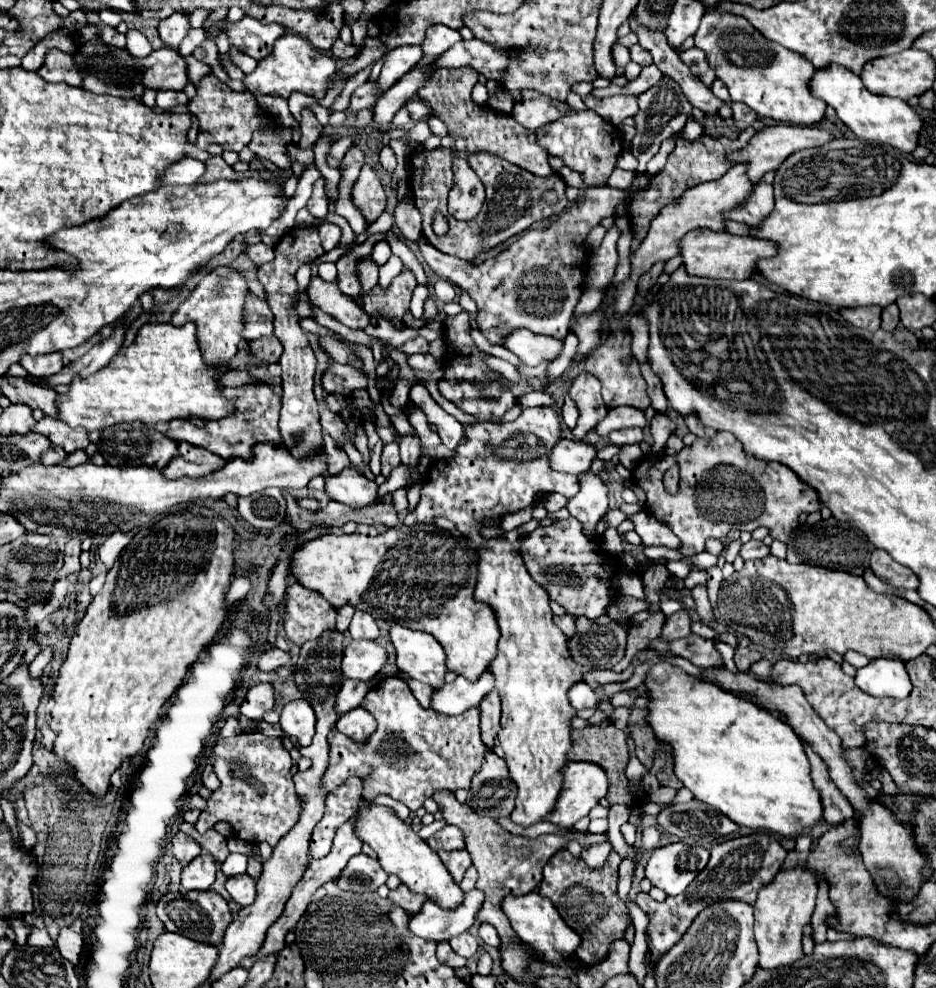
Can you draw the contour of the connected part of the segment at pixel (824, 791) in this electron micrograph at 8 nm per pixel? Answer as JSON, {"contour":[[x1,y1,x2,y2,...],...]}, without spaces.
{"contour":[[803,743,803,747,805,747,809,763,811,763,811,779,815,783,815,789,823,797,825,821,831,825,837,825,837,823,843,823,845,819,855,817,851,803,847,803,845,795,835,787,835,783,831,783,831,777,827,775,827,763,823,763,819,759,819,755,815,755,815,751,811,751,811,747,807,747,807,743]]}

